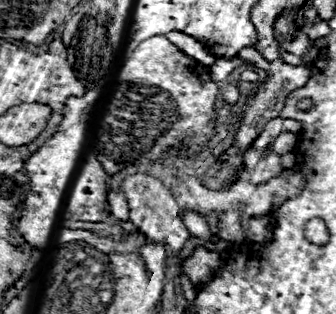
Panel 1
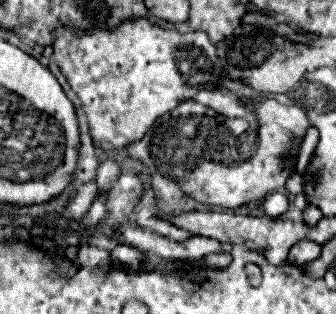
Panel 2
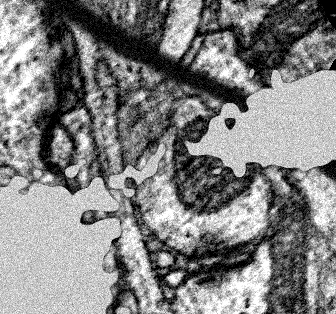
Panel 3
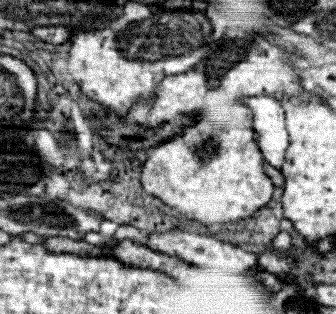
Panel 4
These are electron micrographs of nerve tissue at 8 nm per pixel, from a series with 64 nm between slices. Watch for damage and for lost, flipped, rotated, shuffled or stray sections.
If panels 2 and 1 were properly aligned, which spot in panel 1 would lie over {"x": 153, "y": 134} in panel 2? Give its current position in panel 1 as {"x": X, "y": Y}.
{"x": 104, "y": 158}

